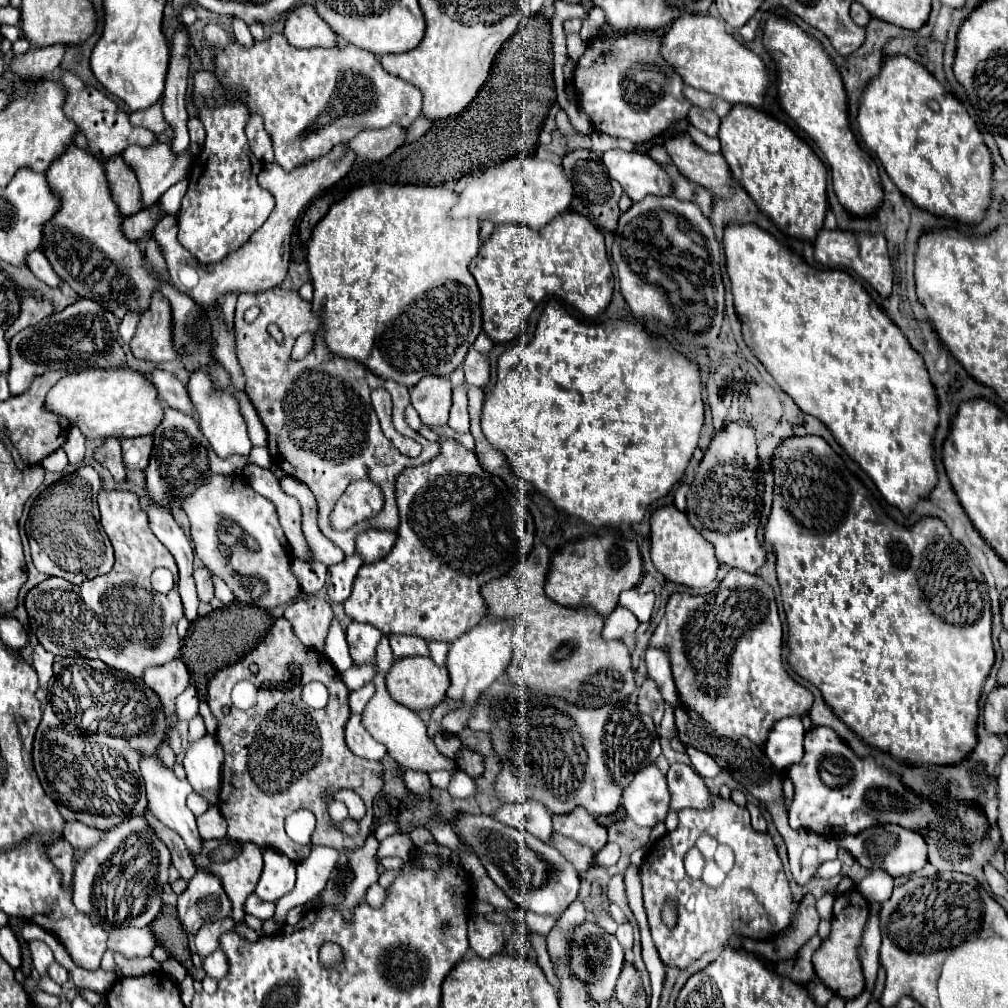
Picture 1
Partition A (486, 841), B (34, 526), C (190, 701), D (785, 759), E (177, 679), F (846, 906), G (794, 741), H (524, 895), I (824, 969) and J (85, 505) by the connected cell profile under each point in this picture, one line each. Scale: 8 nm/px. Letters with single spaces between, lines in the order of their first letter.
A H
B J
C
D G
E
F I

